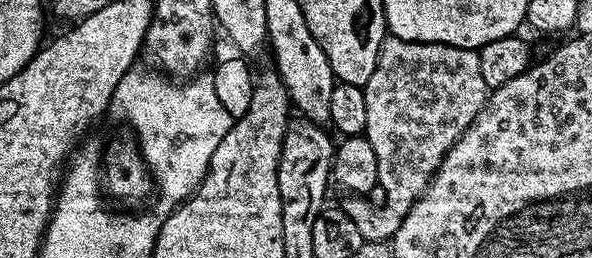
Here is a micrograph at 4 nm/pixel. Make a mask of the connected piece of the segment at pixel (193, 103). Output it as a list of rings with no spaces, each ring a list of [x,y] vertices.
[[[129,70],[121,77],[111,98],[109,115],[136,131],[132,132],[138,138],[143,160],[155,181],[157,199],[159,195],[160,216],[166,217],[187,198],[187,175],[207,174],[213,153],[225,133],[229,133],[233,120],[223,111],[210,74],[200,73],[183,82],[172,81],[158,70],[139,70]]]

